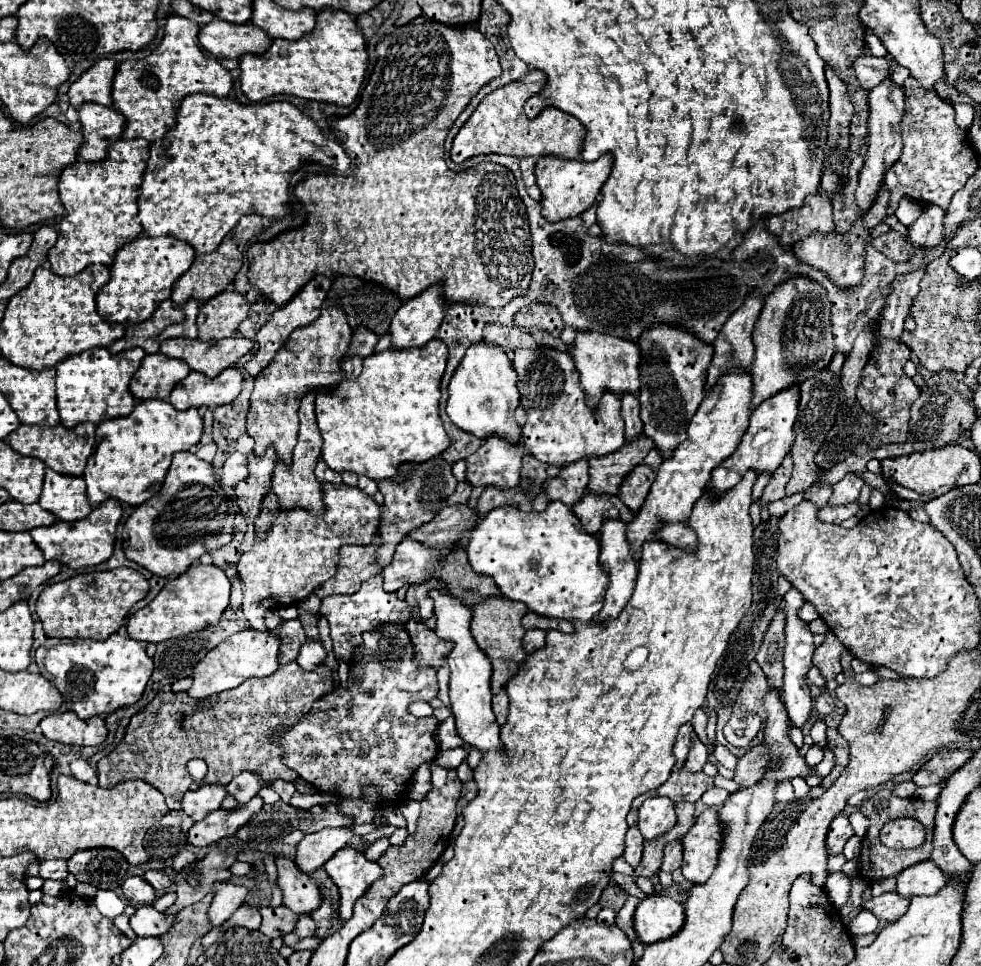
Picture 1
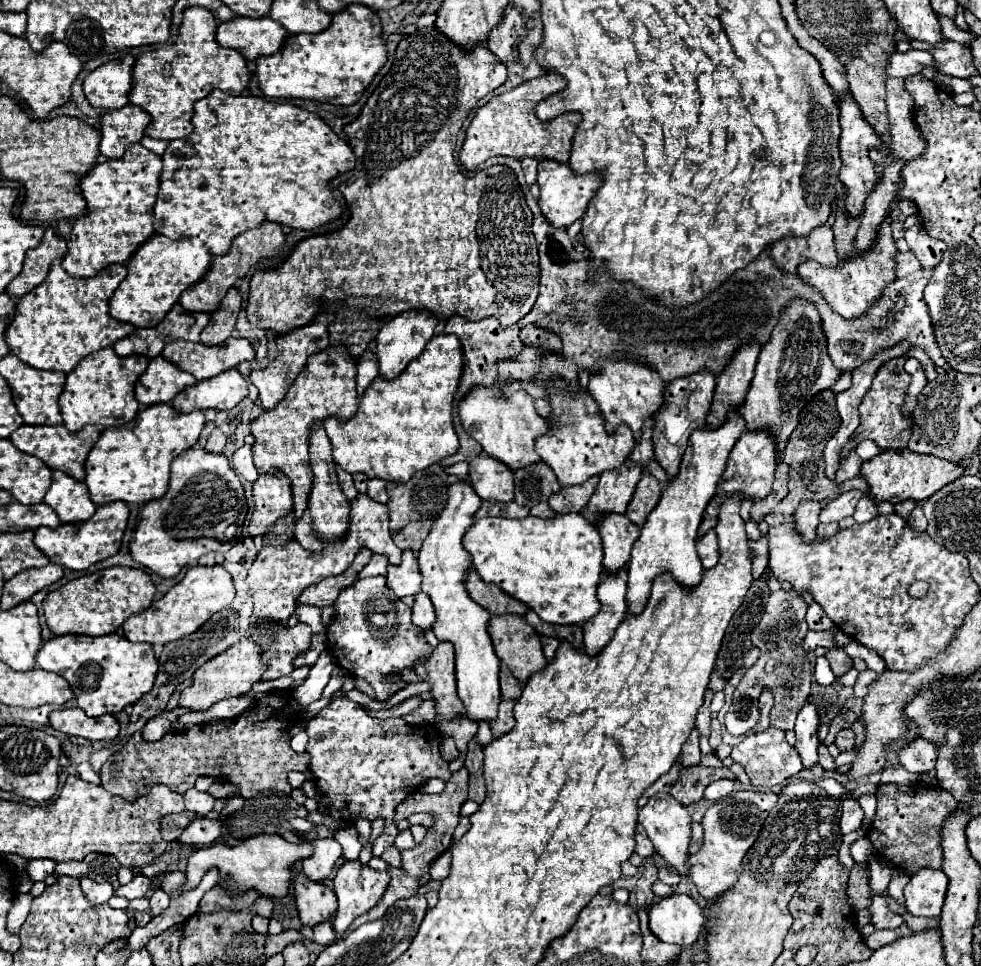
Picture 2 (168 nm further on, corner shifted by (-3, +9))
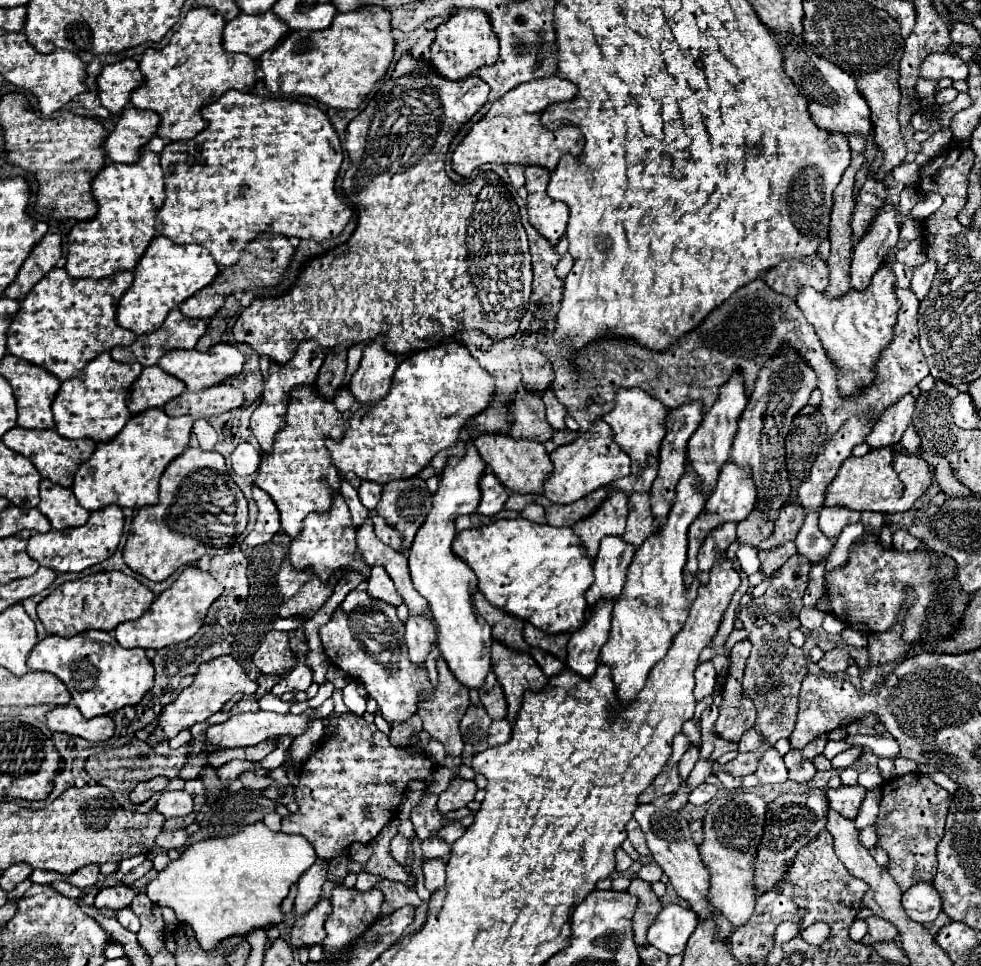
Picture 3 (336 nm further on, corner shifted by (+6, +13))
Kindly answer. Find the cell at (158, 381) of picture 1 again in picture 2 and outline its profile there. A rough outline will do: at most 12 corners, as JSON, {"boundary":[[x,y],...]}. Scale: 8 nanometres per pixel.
{"boundary":[[158,356],[136,382],[142,406],[170,402],[196,380]]}

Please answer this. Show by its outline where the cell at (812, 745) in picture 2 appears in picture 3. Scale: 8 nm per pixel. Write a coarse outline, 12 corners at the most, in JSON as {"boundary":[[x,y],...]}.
{"boundary":[[799,748],[783,756],[789,778],[807,782],[815,774],[811,760]]}

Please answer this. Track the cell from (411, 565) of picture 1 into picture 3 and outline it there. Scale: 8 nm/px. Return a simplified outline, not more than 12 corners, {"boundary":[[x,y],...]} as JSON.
{"boundary":[[373,566],[367,592],[399,606],[403,600],[383,566]]}

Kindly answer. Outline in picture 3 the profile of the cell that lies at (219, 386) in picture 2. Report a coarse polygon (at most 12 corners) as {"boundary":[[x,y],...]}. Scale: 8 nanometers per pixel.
{"boundary":[[227,382],[183,392],[165,404],[169,416],[209,418],[243,404]]}

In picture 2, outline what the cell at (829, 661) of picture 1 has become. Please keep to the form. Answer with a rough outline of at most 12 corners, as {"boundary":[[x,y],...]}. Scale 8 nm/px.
{"boundary":[[840,648],[828,650],[834,676],[852,668],[852,658]]}

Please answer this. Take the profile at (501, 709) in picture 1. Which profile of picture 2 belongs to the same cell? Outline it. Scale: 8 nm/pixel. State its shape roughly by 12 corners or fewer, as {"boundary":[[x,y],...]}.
{"boundary":[[514,700],[500,702],[490,724],[494,738],[514,728]]}

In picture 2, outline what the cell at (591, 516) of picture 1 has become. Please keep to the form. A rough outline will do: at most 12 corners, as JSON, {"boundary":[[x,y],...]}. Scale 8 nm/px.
{"boundary":[[624,514],[598,526],[606,572],[628,566],[640,530]]}

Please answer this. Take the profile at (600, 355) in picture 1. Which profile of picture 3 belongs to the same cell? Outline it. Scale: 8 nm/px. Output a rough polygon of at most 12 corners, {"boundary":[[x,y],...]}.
{"boundary":[[619,388],[603,420],[633,472],[659,454],[667,408],[641,388]]}

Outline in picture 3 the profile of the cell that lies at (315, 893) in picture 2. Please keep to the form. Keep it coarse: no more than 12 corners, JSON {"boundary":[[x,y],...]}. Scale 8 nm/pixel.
{"boundary":[[321,898],[295,918],[291,944],[321,944],[331,902]]}

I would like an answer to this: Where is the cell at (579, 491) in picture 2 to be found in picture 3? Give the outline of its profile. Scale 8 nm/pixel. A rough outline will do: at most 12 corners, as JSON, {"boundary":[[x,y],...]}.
{"boundary":[[597,488],[573,504],[545,508],[551,526],[571,526],[605,500]]}

